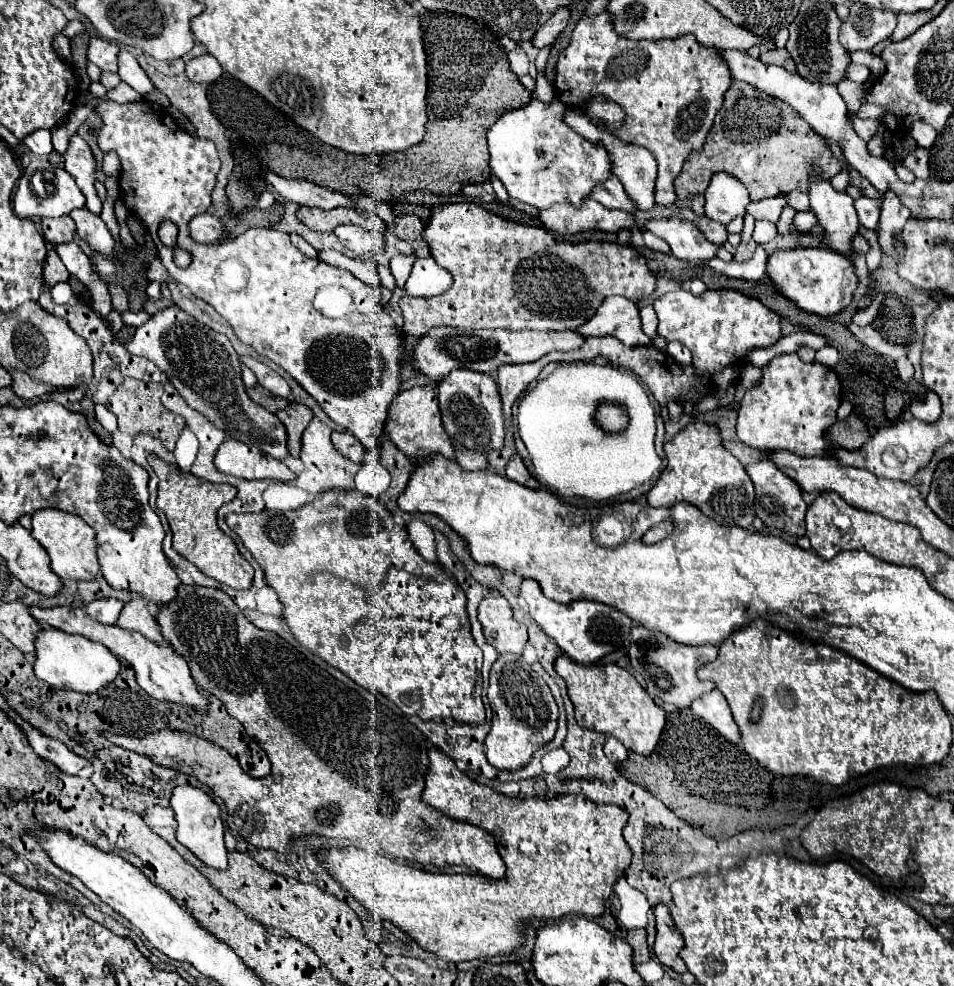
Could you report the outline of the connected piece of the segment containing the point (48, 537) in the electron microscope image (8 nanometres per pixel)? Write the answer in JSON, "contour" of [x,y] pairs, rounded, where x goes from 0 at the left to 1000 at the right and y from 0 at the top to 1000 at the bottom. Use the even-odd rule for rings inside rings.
{"contour":[[[48,515],[34,523],[34,544],[44,552],[52,564],[55,580],[65,588],[99,588],[105,580],[101,564],[101,540],[90,533],[84,523],[75,523],[65,517]]]}

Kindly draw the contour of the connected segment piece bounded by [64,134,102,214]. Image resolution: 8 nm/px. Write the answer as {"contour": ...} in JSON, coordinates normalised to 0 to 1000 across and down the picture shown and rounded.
{"contour":[[[78,136],[71,144],[71,152],[67,154],[67,164],[69,164],[69,174],[73,174],[84,189],[86,197],[90,199],[90,211],[99,217],[107,215],[107,205],[101,199],[99,183],[101,183],[101,164],[94,154],[94,148]]]}

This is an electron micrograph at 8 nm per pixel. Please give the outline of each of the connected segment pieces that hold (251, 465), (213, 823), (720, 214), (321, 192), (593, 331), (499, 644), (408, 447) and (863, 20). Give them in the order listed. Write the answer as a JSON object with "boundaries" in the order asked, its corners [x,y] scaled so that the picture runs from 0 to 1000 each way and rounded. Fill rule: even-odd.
{"boundaries":[[[[243,444],[235,446],[235,450],[231,450],[231,454],[226,456],[224,473],[235,481],[256,487],[273,487],[273,485],[294,489],[308,487],[308,479],[300,471],[296,471],[289,465],[281,465],[281,460],[277,460],[268,452],[260,452]]],[[[193,795],[193,797],[184,797],[180,801],[178,817],[180,817],[184,834],[187,834],[187,838],[184,838],[184,852],[191,858],[195,858],[216,878],[235,882],[239,878],[237,858],[235,858],[235,838],[233,838],[231,822],[222,813],[222,809],[216,803],[212,803],[210,799]]],[[[755,174],[751,176],[751,181],[746,181],[738,201],[740,201],[738,209],[740,219],[757,227],[763,227],[771,219],[780,219],[782,209],[786,205],[780,187],[776,187],[774,181],[761,174]]],[[[281,174],[279,183],[287,189],[287,193],[294,201],[314,207],[314,209],[331,209],[335,213],[348,213],[354,209],[373,211],[373,207],[365,199],[361,199],[356,195],[342,193],[342,191],[331,189],[321,183],[302,183],[302,181],[289,178],[287,174]]],[[[650,300],[635,302],[606,337],[614,341],[644,341],[658,352],[681,349],[681,343],[673,337],[669,310]]],[[[514,598],[512,600],[512,606],[507,606],[501,615],[501,629],[507,637],[507,645],[512,649],[512,653],[516,653],[524,663],[541,663],[541,665],[547,665],[547,659],[549,659],[549,653],[553,649],[553,641],[551,641],[551,635],[541,631],[537,627],[537,617],[532,613],[530,606],[526,606],[520,598]]],[[[436,391],[426,398],[419,398],[409,414],[407,414],[407,426],[405,426],[405,438],[409,446],[415,450],[419,458],[423,458],[428,465],[436,465],[438,460],[444,462],[449,458],[463,458],[468,465],[476,465],[476,452],[472,442],[465,436],[461,414],[457,408],[457,396],[451,391]]],[[[893,4],[889,18],[881,26],[881,45],[889,53],[914,51],[920,43],[931,41],[939,28],[939,14]]]]}

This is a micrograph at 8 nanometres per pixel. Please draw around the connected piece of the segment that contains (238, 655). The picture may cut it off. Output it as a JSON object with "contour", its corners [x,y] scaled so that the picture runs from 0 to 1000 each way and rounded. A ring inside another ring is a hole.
{"contour":[[[189,594],[187,606],[166,621],[166,633],[170,645],[197,671],[203,692],[224,704],[239,724],[252,730],[258,742],[277,759],[285,773],[285,783],[276,789],[265,789],[232,758],[189,740],[166,740],[151,748],[124,744],[109,744],[109,748],[122,757],[155,767],[168,777],[208,789],[235,811],[239,819],[239,838],[254,852],[268,860],[300,864],[306,848],[335,846],[342,850],[390,854],[411,870],[423,870],[442,878],[486,876],[507,888],[528,888],[530,878],[514,844],[491,834],[474,832],[442,811],[451,777],[449,751],[405,706],[375,696],[356,680],[327,661],[302,653],[291,643],[270,639],[233,598]]]}

